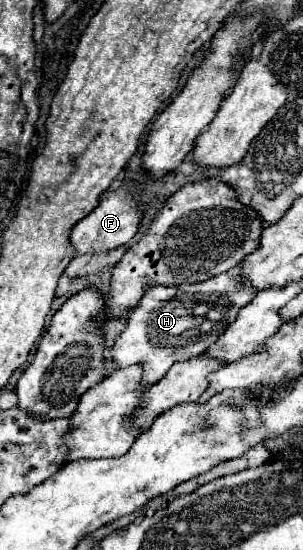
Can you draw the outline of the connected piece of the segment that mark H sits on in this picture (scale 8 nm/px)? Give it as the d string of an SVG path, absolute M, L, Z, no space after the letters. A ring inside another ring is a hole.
M238 264L232 270L206 282L186 284L182 288L178 286L148 288L138 306L130 312L126 328L112 346L110 356L118 362L120 368L130 364L142 364L146 386L156 384L174 362L202 356L218 340L218 336L226 332L230 322L234 322L236 312L244 308L258 292L252 286L246 286L240 280L240 274L242 266Z

